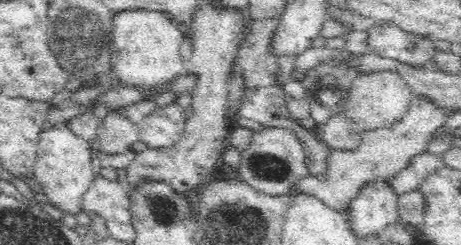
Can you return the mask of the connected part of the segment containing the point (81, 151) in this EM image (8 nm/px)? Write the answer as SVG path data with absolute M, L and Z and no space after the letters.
M67 121L45 127L39 135L34 178L44 185L46 195L55 207L73 215L80 212L79 200L96 177L91 170L92 153L89 143L90 141L74 133Z

